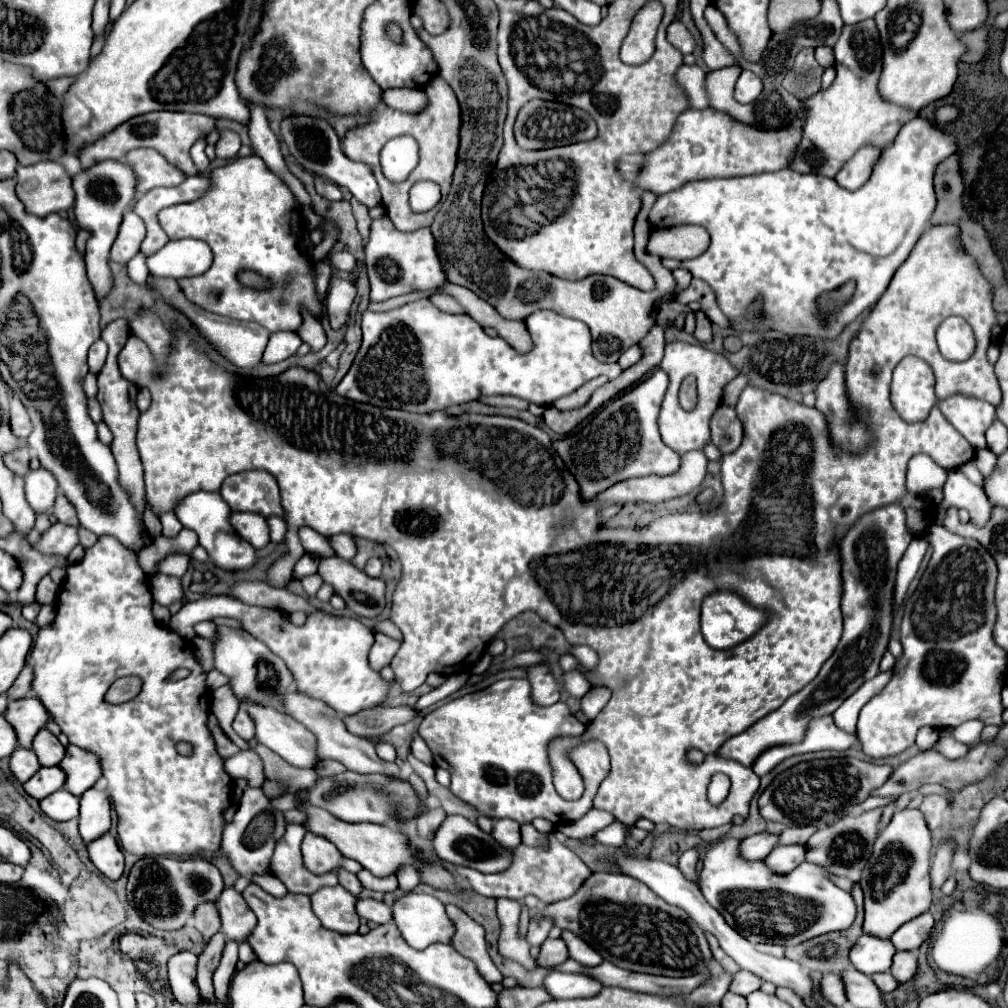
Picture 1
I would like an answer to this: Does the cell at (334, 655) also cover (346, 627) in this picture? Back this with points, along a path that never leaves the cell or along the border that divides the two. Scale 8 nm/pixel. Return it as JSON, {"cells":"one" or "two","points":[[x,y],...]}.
{"cells":"one","points":[[342,641]]}

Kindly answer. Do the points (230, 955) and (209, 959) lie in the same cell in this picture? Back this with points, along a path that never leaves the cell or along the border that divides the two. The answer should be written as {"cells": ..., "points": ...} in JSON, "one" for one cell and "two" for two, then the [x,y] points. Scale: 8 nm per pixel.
{"cells":"two","points":[[217,1004],[218,999],[215,995],[213,975],[216,971],[216,968],[218,968],[219,966],[226,940]]}

